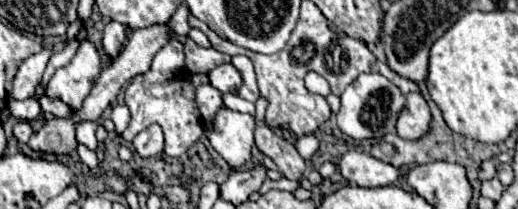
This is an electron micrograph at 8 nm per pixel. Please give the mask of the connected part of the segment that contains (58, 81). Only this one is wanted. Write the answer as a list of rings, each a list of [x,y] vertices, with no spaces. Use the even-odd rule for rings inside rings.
[[[82,42],[76,56],[68,66],[56,70],[56,74],[48,82],[48,96],[58,98],[70,106],[70,110],[78,110],[92,90],[96,78],[100,74],[100,52],[92,42]]]

